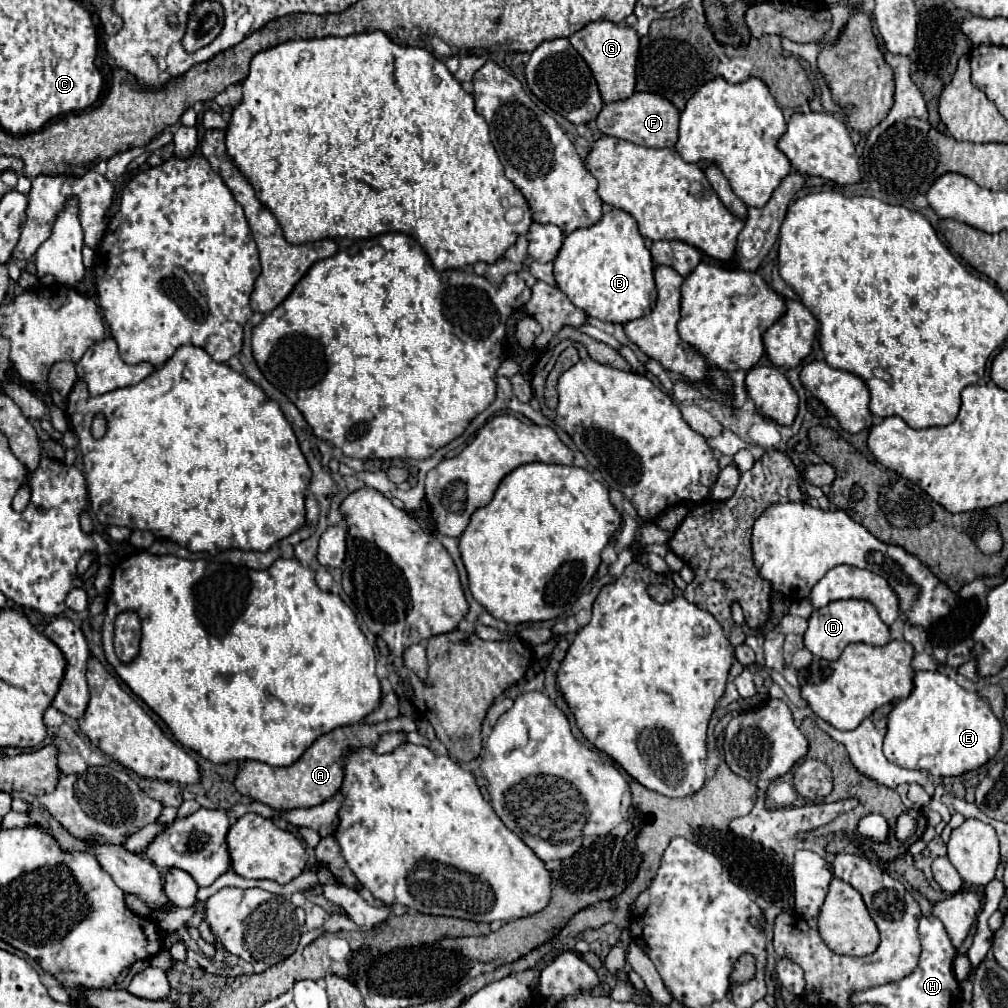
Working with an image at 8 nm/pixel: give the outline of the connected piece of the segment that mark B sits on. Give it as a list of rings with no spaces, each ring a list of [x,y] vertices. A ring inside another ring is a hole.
[[[611,209],[593,227],[575,229],[565,237],[555,259],[555,281],[571,303],[587,315],[625,325],[631,319],[647,315],[655,307],[655,273],[649,249],[637,229],[637,221],[621,211]]]

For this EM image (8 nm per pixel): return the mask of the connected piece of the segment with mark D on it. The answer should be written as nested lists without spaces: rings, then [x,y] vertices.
[[[847,599],[833,601],[821,609],[815,609],[809,617],[809,629],[805,631],[805,647],[821,659],[835,661],[849,643],[869,643],[869,645],[887,645],[889,627],[879,619],[877,609],[869,601]]]

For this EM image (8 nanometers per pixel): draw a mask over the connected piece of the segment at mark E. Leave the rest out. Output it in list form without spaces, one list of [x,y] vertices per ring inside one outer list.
[[[919,671],[913,679],[913,691],[907,699],[899,701],[895,709],[889,713],[887,723],[887,735],[883,753],[885,757],[903,767],[903,769],[925,769],[933,777],[959,777],[967,771],[975,771],[981,765],[985,765],[989,759],[997,755],[1001,749],[1001,723],[993,715],[989,703],[979,697],[975,691],[967,691],[957,685],[955,679],[951,679],[945,673],[939,671]]]

